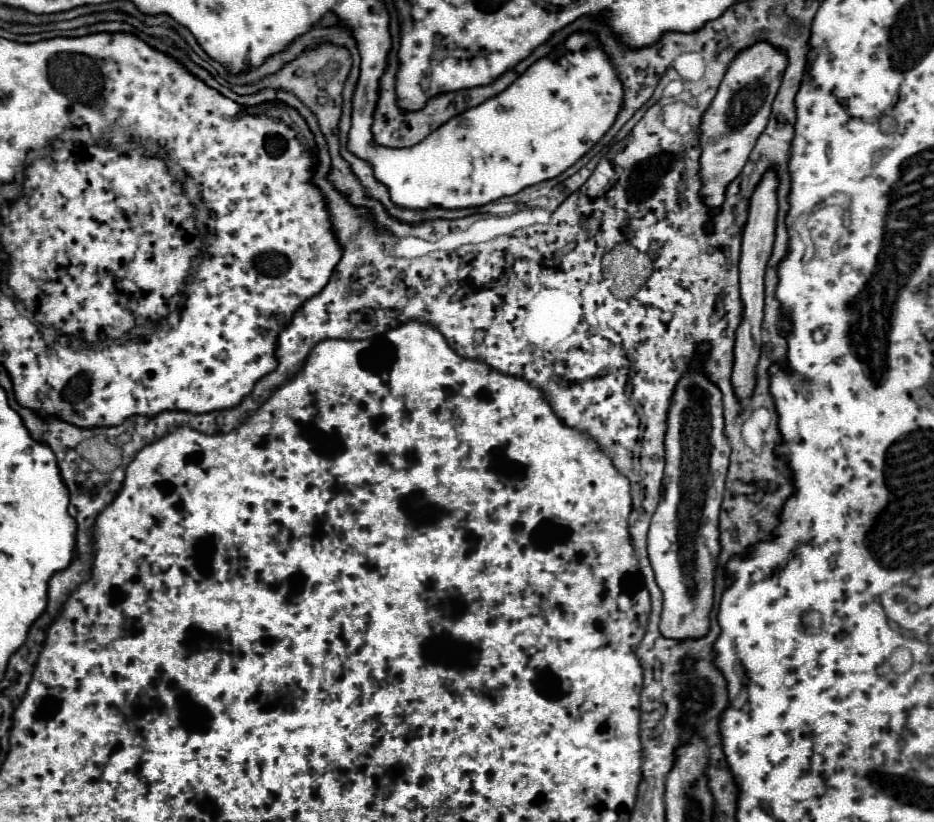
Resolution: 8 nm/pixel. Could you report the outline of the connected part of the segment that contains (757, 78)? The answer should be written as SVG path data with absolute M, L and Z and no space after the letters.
M757 41L755 45L743 49L729 65L719 91L703 115L701 127L701 179L703 179L703 201L715 211L723 203L723 191L735 175L743 169L755 141L763 133L771 103L781 87L783 73L787 69L787 53L769 41Z

